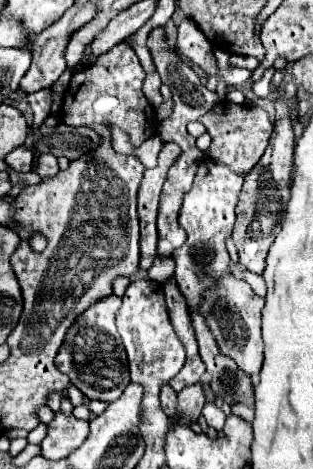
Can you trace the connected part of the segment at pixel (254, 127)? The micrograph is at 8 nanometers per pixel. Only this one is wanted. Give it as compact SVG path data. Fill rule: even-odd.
M220 100L210 112L206 112L200 118L200 122L206 126L208 134L212 136L210 144L212 158L224 162L236 174L246 176L252 170L252 166L262 158L274 126L270 122L268 112L258 106L224 106L224 102L228 100Z

